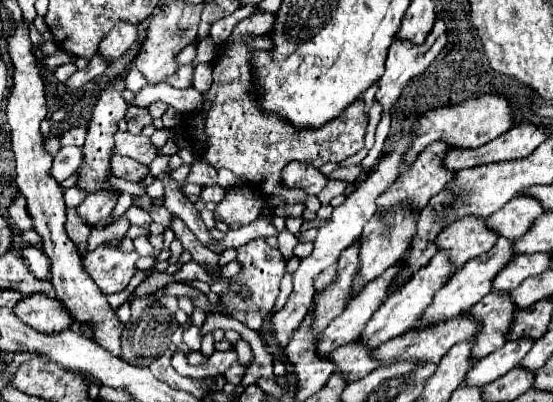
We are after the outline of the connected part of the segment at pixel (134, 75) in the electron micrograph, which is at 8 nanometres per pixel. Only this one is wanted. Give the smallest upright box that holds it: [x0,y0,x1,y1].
[126,67,146,93]

